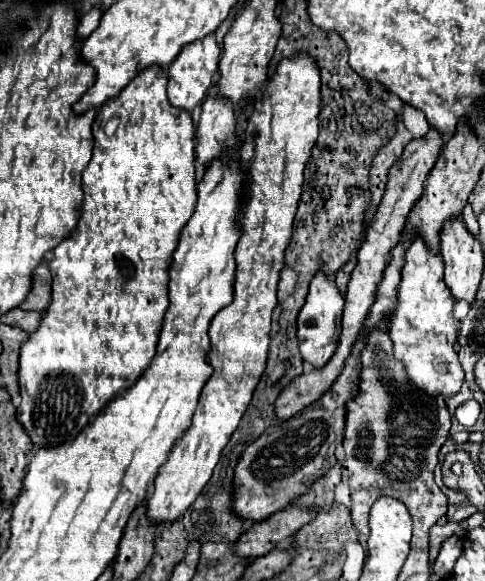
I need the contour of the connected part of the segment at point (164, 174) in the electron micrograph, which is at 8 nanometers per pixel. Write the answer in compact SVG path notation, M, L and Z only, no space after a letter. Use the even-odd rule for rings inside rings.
M149 66L149 70L145 70L145 74L139 74L137 78L133 78L133 82L129 82L129 86L125 90L121 90L121 94L117 98L113 98L113 102L107 102L97 112L97 118L93 122L95 148L93 148L93 158L83 172L85 200L83 200L81 220L79 220L79 226L75 228L75 232L53 250L53 260L49 262L49 270L53 276L53 300L51 300L51 306L45 310L37 332L33 332L29 336L29 340L21 346L21 356L19 356L21 406L17 410L17 420L23 424L25 432L33 440L33 446L37 446L37 448L55 448L55 446L61 446L61 444L73 440L111 400L115 400L115 396L127 392L141 378L141 374L145 372L145 366L149 366L149 362L155 354L161 322L163 322L165 310L169 306L165 270L169 266L171 252L177 246L179 234L181 234L183 226L189 222L189 218L193 216L195 202L197 202L197 198L195 198L197 180L195 180L195 140L193 140L195 128L193 128L193 120L191 120L191 114L185 114L185 110L177 110L175 106L169 106L165 88L167 88L167 74L159 66L153 66L153 68ZM115 116L119 118L119 128L113 136L105 136L103 126Z

